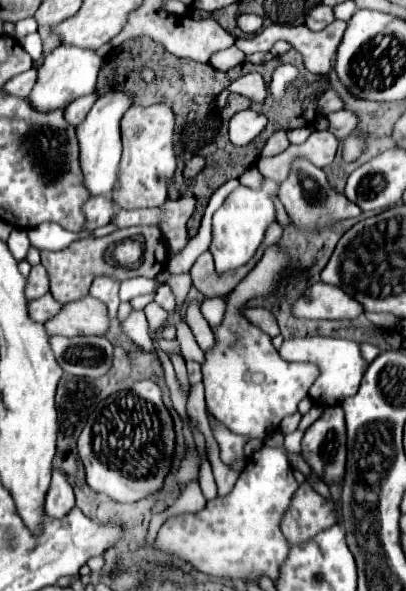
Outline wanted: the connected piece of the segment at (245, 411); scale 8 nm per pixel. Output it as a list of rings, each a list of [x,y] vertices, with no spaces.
[[[279,243],[269,245],[259,263],[225,297],[225,317],[221,325],[213,327],[217,345],[213,345],[209,353],[205,353],[205,361],[201,367],[207,409],[229,431],[249,435],[259,441],[265,435],[277,431],[283,417],[297,411],[299,401],[307,397],[307,389],[319,373],[311,363],[283,361],[273,347],[271,337],[253,327],[241,313],[247,301],[273,295],[281,289],[281,269],[285,269],[289,261],[291,255]]]

